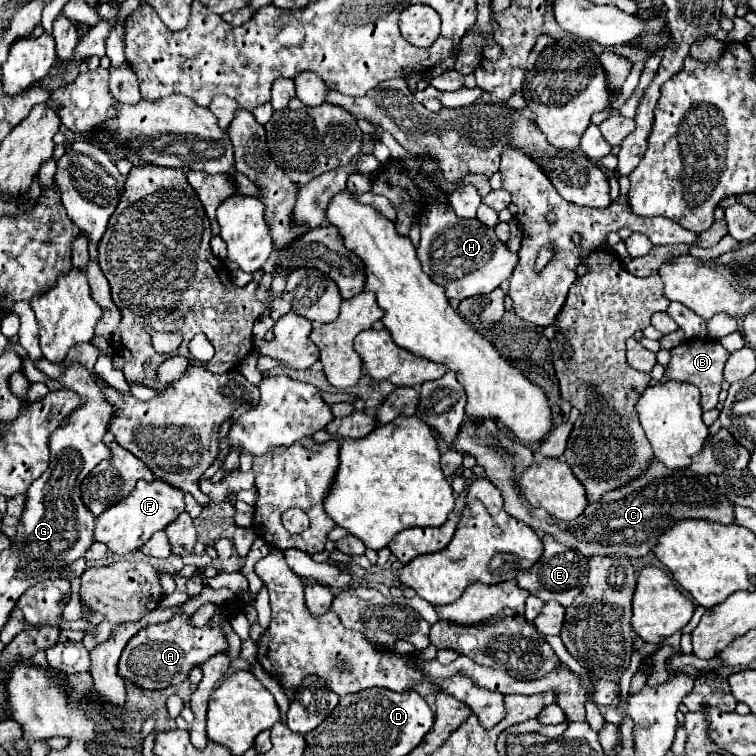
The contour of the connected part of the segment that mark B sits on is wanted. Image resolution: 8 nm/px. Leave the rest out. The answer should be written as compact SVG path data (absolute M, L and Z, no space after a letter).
M691 340L683 342L675 348L671 348L671 362L667 368L667 378L669 380L679 380L679 382L691 382L701 390L701 400L703 400L703 410L713 410L717 404L717 396L721 390L723 382L723 366L729 358L729 352L721 346L719 340L715 342L703 342L703 340Z

